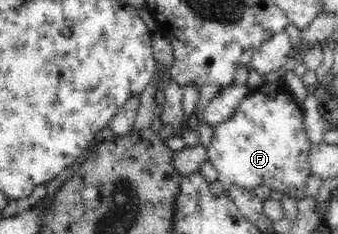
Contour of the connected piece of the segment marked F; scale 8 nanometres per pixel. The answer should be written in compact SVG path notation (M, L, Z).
M267 79L262 86L243 98L227 120L213 127L212 139L208 146L208 160L215 167L216 176L224 186L233 184L252 191L256 186L265 185L283 196L301 200L305 197L304 188L311 176L307 156L313 146L303 127L301 104L293 99L289 91L282 85Z

